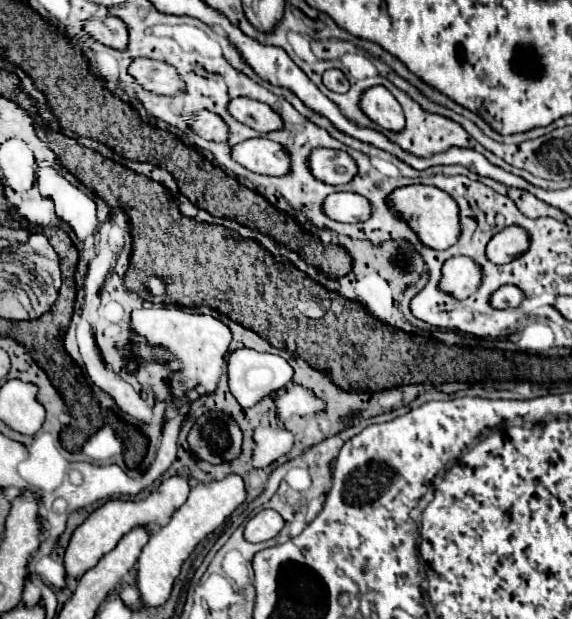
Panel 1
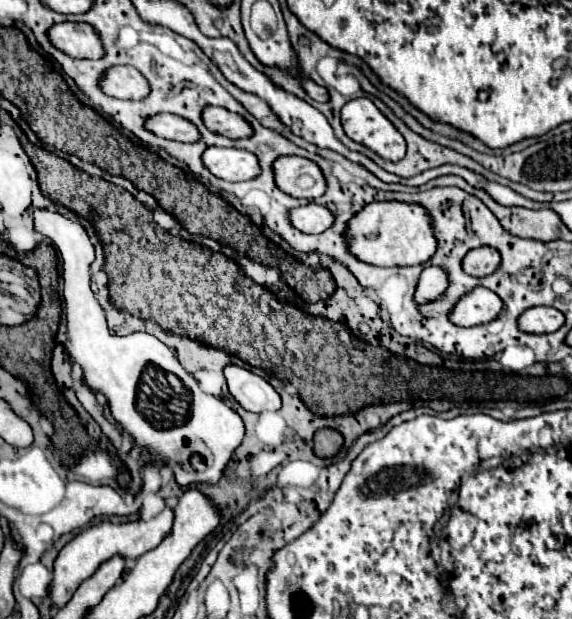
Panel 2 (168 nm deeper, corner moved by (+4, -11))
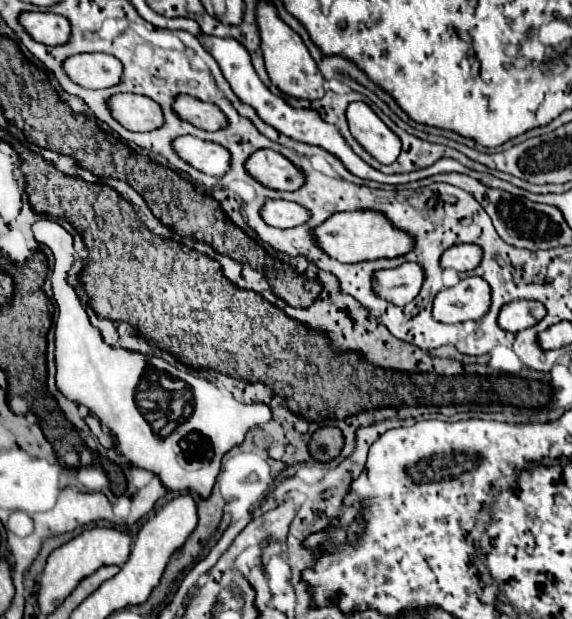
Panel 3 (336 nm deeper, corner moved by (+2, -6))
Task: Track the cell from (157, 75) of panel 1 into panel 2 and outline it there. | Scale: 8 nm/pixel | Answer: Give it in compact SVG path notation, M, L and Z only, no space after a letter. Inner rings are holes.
M130 65L108 67L98 81L98 87L116 99L142 99L148 95L148 81Z

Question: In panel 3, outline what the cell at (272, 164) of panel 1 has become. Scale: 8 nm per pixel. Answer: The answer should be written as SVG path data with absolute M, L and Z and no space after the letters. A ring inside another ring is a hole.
M182 136L174 140L174 150L182 160L186 160L196 170L210 174L210 176L222 176L226 170L230 170L230 152L224 146L218 146L216 142L206 142L194 136Z

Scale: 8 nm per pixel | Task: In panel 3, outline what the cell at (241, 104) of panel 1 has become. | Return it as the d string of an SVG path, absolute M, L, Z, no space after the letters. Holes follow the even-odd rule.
M178 96L174 102L174 110L180 118L202 130L220 130L222 126L226 126L226 114L222 114L216 104L202 102L192 96Z

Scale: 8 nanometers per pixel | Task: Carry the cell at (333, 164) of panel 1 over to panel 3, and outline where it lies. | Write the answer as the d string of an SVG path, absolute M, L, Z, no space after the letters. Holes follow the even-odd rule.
M256 150L248 162L246 170L264 186L274 190L298 190L304 186L306 176L302 168L294 166L286 156L274 150Z

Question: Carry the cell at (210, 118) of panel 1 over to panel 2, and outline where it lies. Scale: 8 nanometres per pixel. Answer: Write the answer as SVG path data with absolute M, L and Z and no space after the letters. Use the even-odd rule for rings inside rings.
M158 113L152 115L144 121L144 129L164 137L164 139L174 139L174 141L182 141L182 143L194 143L200 133L196 131L196 127L192 123L188 123L186 119L180 119L178 115L172 113Z

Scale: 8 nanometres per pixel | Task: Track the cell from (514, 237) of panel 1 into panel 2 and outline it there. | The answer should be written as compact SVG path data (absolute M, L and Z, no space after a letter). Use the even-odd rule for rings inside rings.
M492 247L472 249L462 259L462 269L472 277L490 275L492 271L496 271L498 265L500 265L500 255L496 255L496 251L492 251Z

